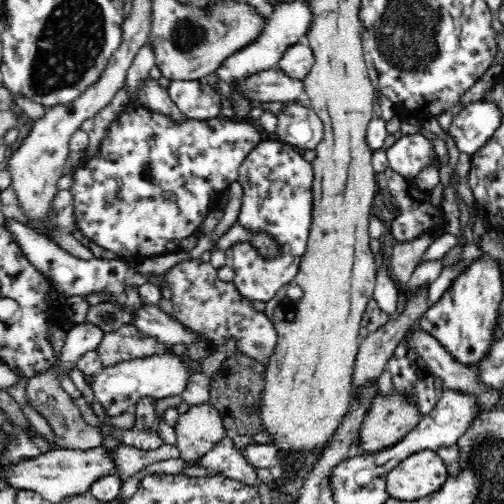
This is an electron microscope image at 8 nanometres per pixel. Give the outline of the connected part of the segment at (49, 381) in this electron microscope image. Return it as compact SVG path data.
M53 368L47 372L30 379L26 385L26 398L29 406L46 418L48 424L54 432L53 440L56 442L55 448L80 449L98 448L103 446L104 435L102 427L94 427L84 422L78 406L72 401L70 395L64 391L60 385L60 379L54 375Z

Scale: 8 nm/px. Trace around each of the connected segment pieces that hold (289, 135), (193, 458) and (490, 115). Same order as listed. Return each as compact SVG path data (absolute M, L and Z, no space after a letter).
M292 103L276 114L277 140L315 150L324 138L324 125L314 110L304 104Z
M202 402L202 404L190 406L184 414L179 415L178 422L173 428L176 432L177 447L181 456L179 461L189 462L189 466L196 466L194 462L198 462L206 452L212 450L214 445L227 432L218 409L209 402Z
M483 97L466 104L460 113L453 116L447 134L460 153L472 155L494 136L500 123L500 109Z

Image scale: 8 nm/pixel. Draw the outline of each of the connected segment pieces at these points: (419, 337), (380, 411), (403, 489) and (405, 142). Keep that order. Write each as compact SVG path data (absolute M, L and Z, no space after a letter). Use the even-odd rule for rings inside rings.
M414 330L407 346L422 358L430 373L441 380L444 388L474 395L483 409L497 407L501 390L486 389L480 381L478 370L456 361L454 355L434 336L426 331Z
M395 390L386 396L380 395L379 391L365 413L366 416L359 431L359 448L357 449L357 452L361 454L374 454L384 448L390 448L402 440L422 418L415 402L403 394L398 394Z
M420 450L388 472L387 491L394 499L418 500L436 492L447 476L445 462L436 451Z
M420 132L402 135L385 151L389 167L403 177L415 177L424 167L434 161L440 167L441 158L435 153L430 140Z

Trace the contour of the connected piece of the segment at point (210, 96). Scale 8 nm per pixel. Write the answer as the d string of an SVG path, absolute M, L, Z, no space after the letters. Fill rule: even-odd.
M173 80L166 89L187 118L205 121L222 111L220 94L203 80Z

